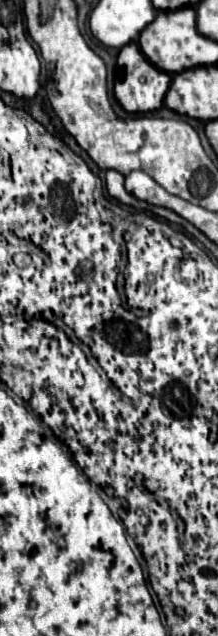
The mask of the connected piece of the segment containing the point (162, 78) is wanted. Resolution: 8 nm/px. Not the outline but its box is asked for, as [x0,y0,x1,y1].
[115,43,171,113]

